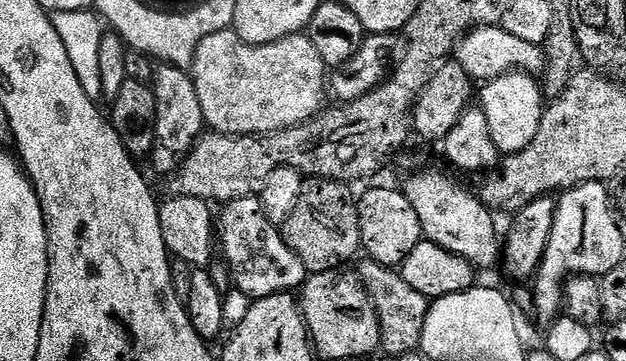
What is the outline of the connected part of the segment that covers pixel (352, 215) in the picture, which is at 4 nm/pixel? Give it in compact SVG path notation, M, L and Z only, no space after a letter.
M309 178L304 183L302 196L294 212L284 222L282 233L284 243L290 252L302 260L309 275L321 274L348 264L352 257L361 253L360 244L360 208L357 195L352 195L353 187L343 182L325 178Z

